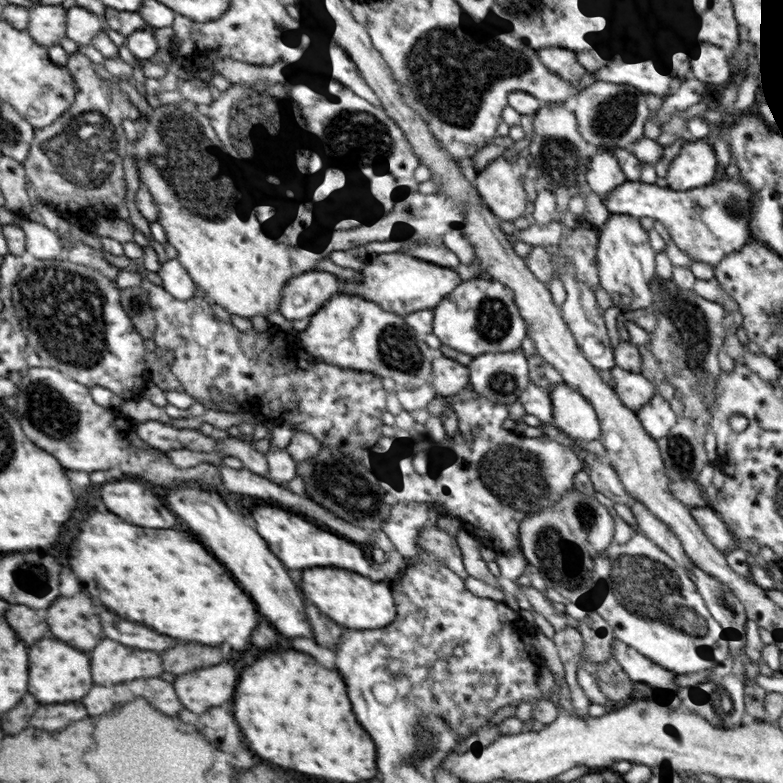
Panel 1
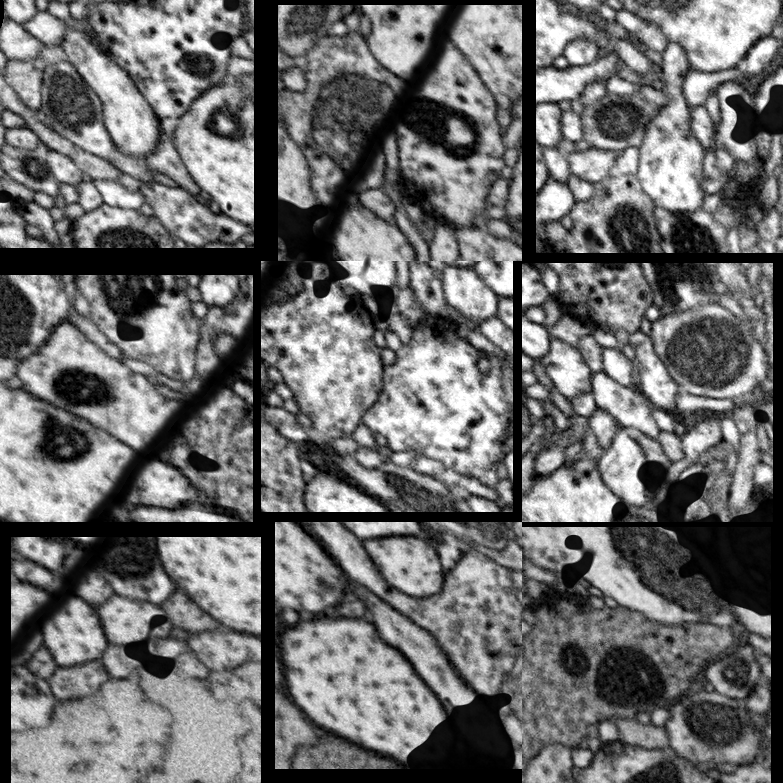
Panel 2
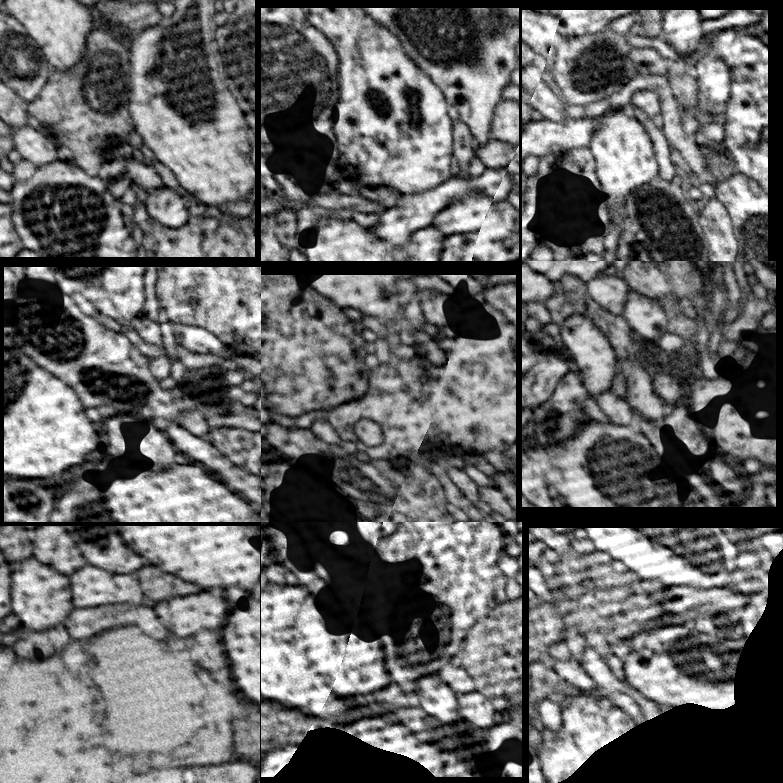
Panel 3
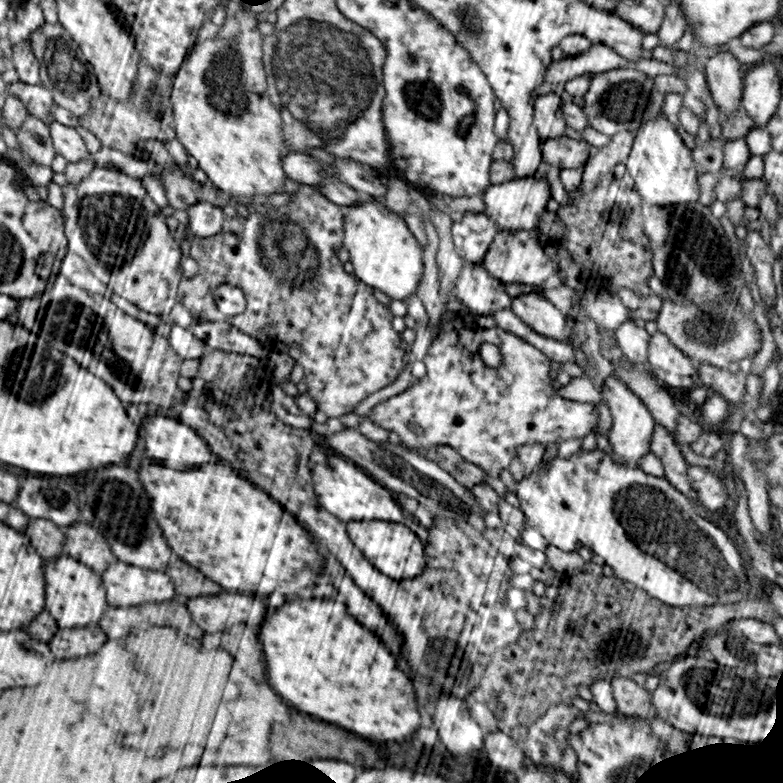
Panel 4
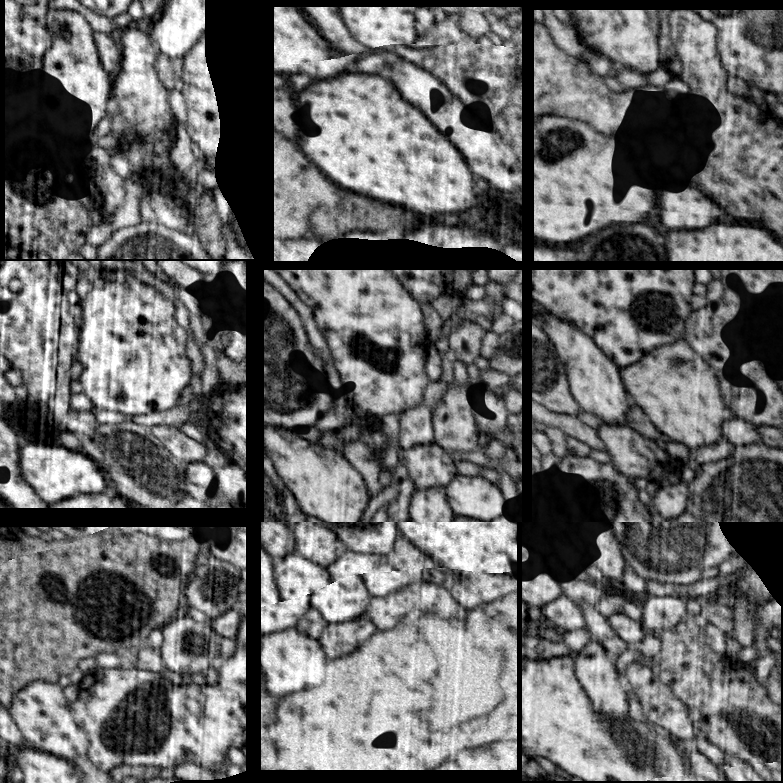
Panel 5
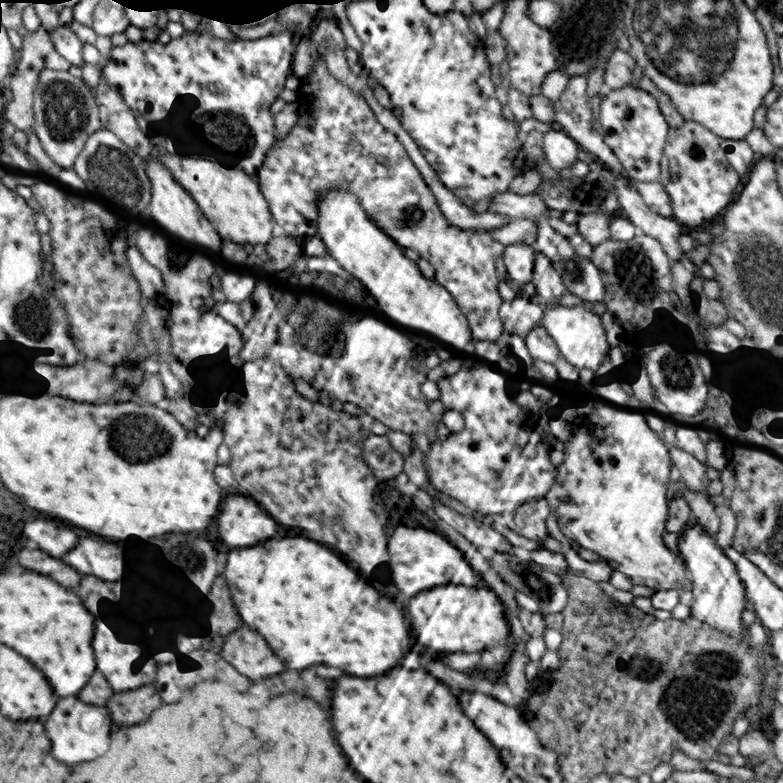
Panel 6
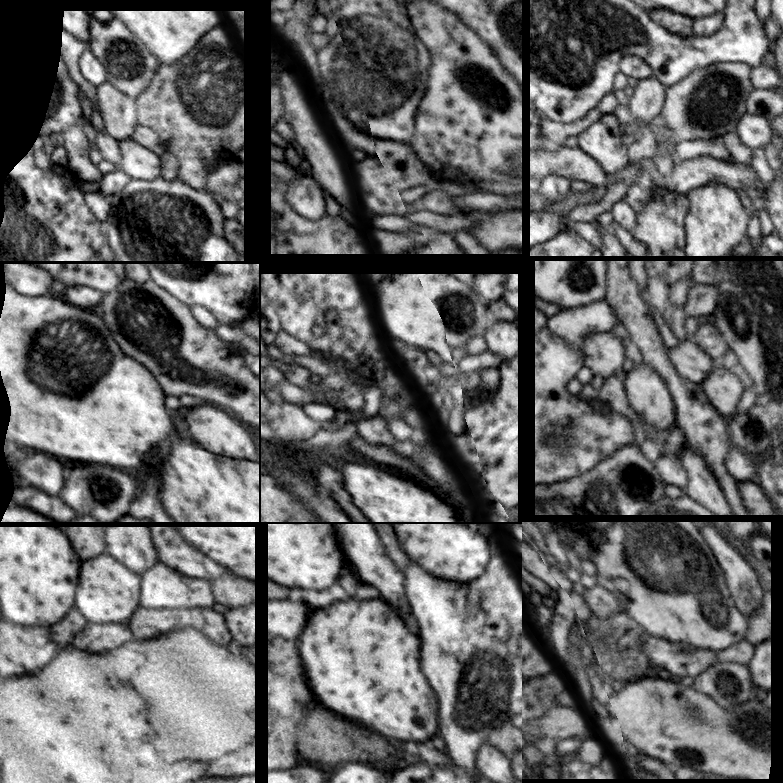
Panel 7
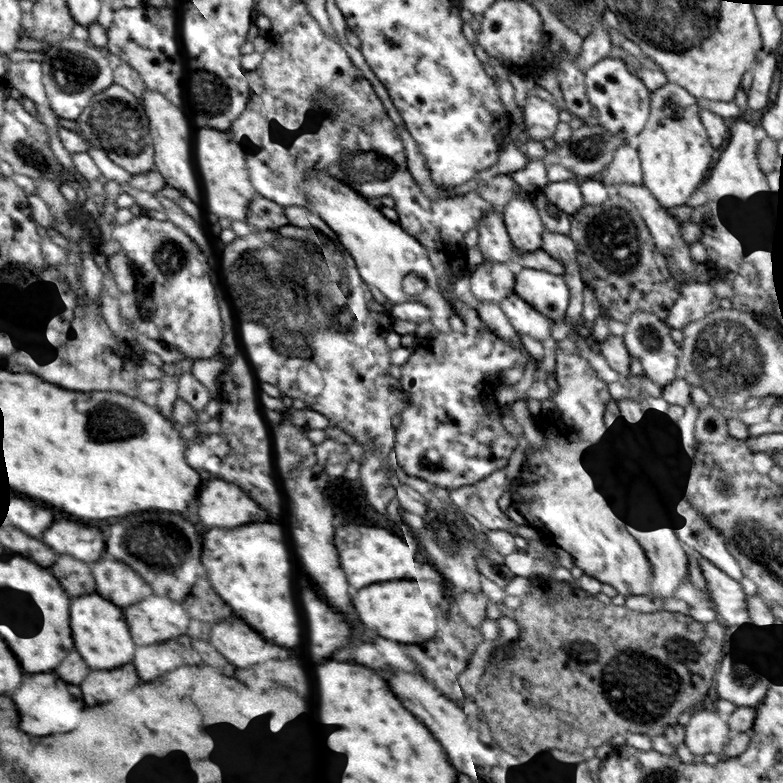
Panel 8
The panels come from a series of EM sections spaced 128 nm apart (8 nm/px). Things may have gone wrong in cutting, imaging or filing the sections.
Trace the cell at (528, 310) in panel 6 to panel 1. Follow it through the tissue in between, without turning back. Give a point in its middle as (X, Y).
(449, 376)

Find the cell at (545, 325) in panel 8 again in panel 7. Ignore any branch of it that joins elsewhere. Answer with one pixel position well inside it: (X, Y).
(604, 353)

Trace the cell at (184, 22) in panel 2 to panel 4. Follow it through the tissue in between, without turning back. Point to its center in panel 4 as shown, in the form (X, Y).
(164, 4)

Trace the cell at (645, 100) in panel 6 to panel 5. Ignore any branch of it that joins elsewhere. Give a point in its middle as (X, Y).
(22, 31)

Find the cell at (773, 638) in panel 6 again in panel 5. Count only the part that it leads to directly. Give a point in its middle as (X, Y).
(241, 552)

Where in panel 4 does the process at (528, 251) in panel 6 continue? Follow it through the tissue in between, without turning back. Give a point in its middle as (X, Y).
(473, 233)

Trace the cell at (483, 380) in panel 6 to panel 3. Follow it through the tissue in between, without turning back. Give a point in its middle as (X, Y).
(469, 392)

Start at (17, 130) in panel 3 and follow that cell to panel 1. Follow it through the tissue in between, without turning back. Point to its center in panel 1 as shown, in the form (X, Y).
(42, 244)

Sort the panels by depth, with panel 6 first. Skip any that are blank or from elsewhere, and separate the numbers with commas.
6, 8, 5, 2, 4, 3, 7, 1

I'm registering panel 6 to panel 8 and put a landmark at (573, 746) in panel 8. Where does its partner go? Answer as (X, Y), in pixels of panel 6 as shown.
(624, 767)

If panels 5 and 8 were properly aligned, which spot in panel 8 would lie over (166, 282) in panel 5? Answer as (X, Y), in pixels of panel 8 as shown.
(497, 353)

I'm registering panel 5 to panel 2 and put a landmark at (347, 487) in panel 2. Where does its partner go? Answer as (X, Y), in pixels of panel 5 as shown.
(49, 445)

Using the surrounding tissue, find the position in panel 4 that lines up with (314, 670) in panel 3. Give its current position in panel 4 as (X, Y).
(346, 681)

